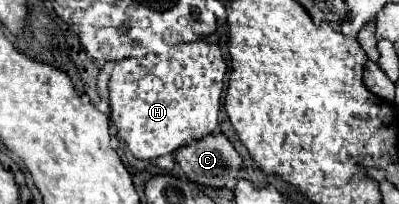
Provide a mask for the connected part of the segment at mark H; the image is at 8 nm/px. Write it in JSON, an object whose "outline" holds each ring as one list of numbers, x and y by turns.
{"outline":[[204,40,170,46,170,50,162,56,154,54,154,74,132,72,130,62,118,62,110,76,110,86,108,86,110,110,118,126,118,138,126,142,126,146,136,158,154,162,158,156,170,154,176,148,214,132,214,128,218,126,216,110,220,112,220,92,224,86,224,74,226,74,226,62,220,54,220,48]]}

